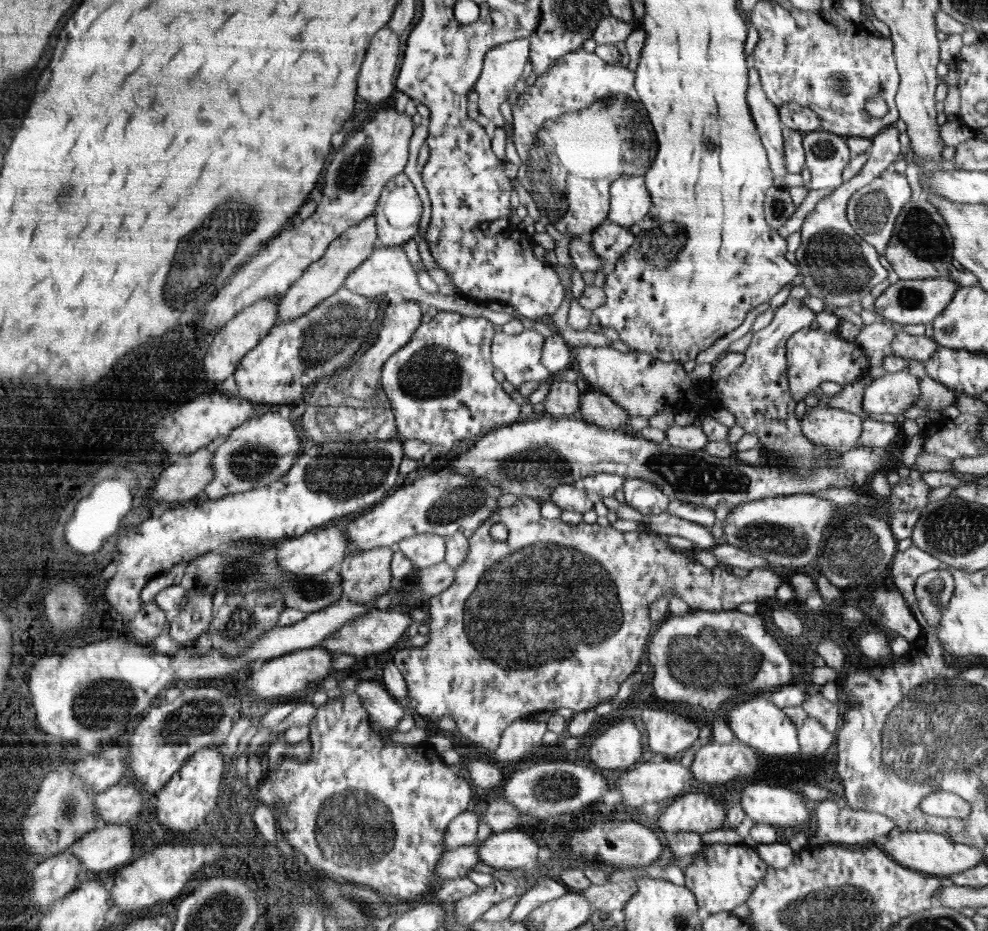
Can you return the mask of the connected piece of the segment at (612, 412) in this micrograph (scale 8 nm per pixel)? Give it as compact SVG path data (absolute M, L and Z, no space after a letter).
M588 384L588 390L580 395L581 419L588 424L596 424L604 430L614 430L622 434L635 434L636 438L641 436L640 432L628 428L628 411L618 405L608 393L604 393L600 387Z

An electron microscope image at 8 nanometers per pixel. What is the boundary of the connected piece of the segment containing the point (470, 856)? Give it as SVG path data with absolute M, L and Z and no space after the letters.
M478 842L470 844L470 846L460 846L456 850L446 851L436 866L439 884L435 884L435 890L446 880L466 877L478 861L480 861L478 858Z

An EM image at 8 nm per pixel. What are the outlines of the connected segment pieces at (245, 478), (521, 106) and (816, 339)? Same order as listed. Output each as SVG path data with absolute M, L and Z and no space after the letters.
M268 412L258 419L248 419L248 422L241 424L232 433L228 434L226 441L216 448L212 456L212 477L211 484L208 484L203 491L201 499L222 499L237 493L246 493L253 489L270 486L273 482L279 481L295 464L300 453L301 439L298 437L291 420L286 412Z
M574 50L556 61L550 70L540 74L536 82L519 95L511 108L515 130L513 143L522 161L516 178L526 189L532 191L532 198L543 216L541 220L547 225L552 224L563 234L590 237L596 227L608 220L611 182L620 177L645 176L651 169L659 151L659 142L648 112L637 93L634 71L624 66L607 64L595 53Z
M810 327L798 330L788 338L787 363L789 387L796 400L806 398L808 392L818 388L822 382L836 382L845 387L858 376L868 371L868 358L858 342L844 339L837 329L824 332Z

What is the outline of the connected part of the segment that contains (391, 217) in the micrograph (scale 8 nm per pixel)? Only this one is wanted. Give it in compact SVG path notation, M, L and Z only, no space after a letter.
M400 172L388 181L373 214L380 246L404 246L416 230L422 216L422 202L410 178Z

